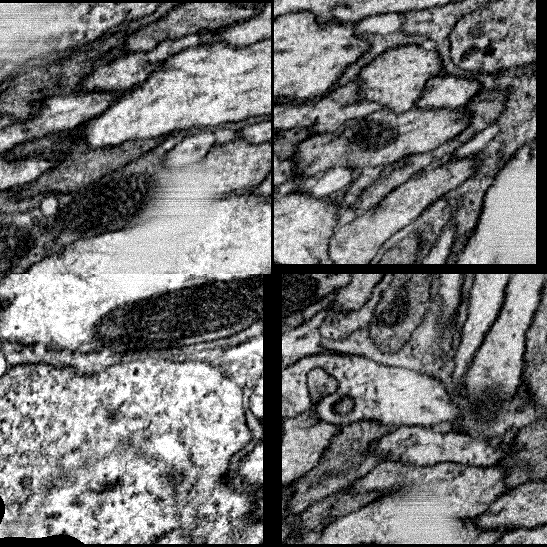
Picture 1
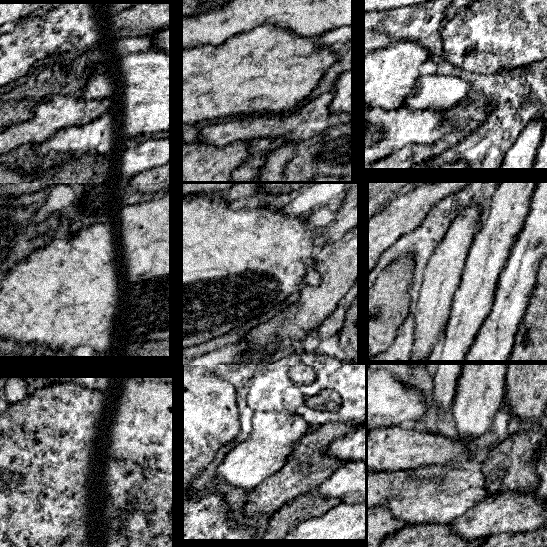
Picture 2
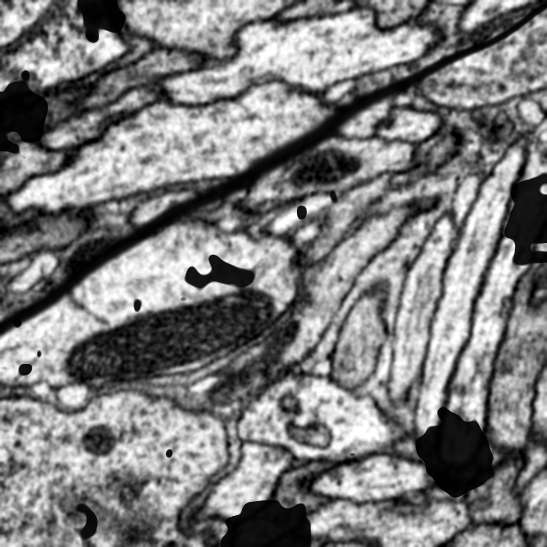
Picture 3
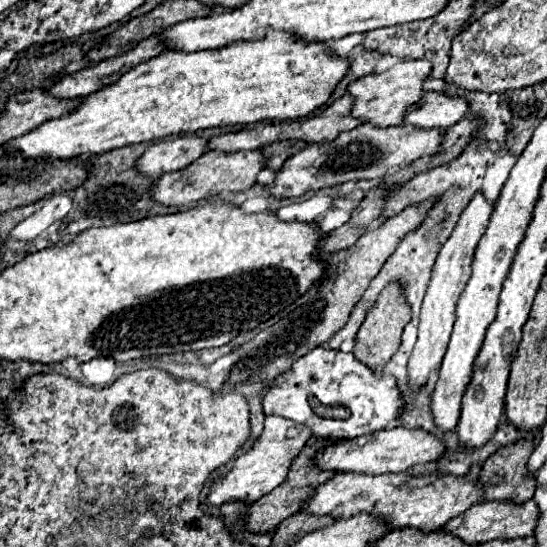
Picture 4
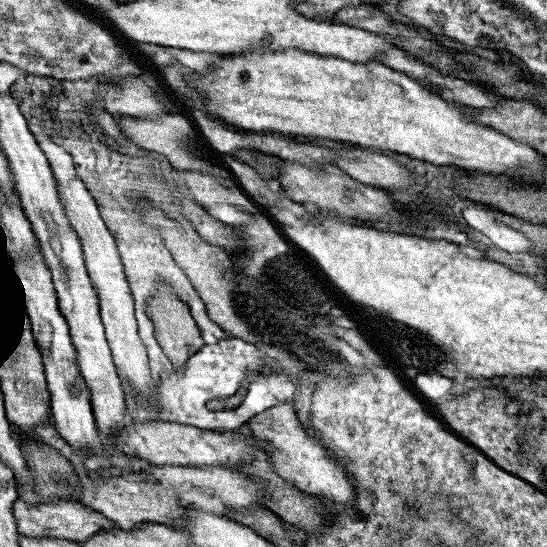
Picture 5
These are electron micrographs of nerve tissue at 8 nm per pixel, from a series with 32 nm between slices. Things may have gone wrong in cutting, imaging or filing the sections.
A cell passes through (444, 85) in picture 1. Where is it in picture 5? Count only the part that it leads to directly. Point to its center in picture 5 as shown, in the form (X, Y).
(135, 99)

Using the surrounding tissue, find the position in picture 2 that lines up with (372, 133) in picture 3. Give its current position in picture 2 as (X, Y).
(394, 103)

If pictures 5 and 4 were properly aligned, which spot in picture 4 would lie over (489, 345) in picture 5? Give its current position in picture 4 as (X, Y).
(43, 331)

